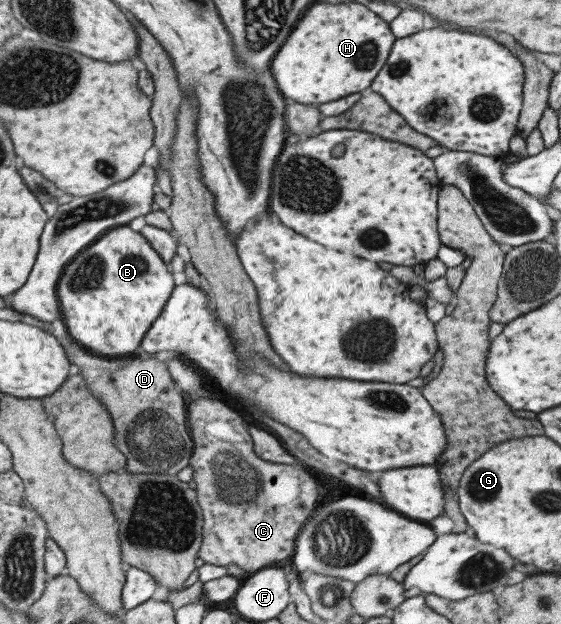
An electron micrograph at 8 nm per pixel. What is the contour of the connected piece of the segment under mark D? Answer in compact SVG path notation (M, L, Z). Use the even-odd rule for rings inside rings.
M40 321L39 326L46 333L56 336L66 350L74 371L84 377L89 391L101 400L102 405L106 405L113 420L115 444L126 457L128 472L174 476L189 465L193 455L193 438L187 426L187 408L182 397L183 390L176 386L168 372L167 360L158 360L155 354L96 357L79 346L72 346L70 338L55 334L52 323Z

